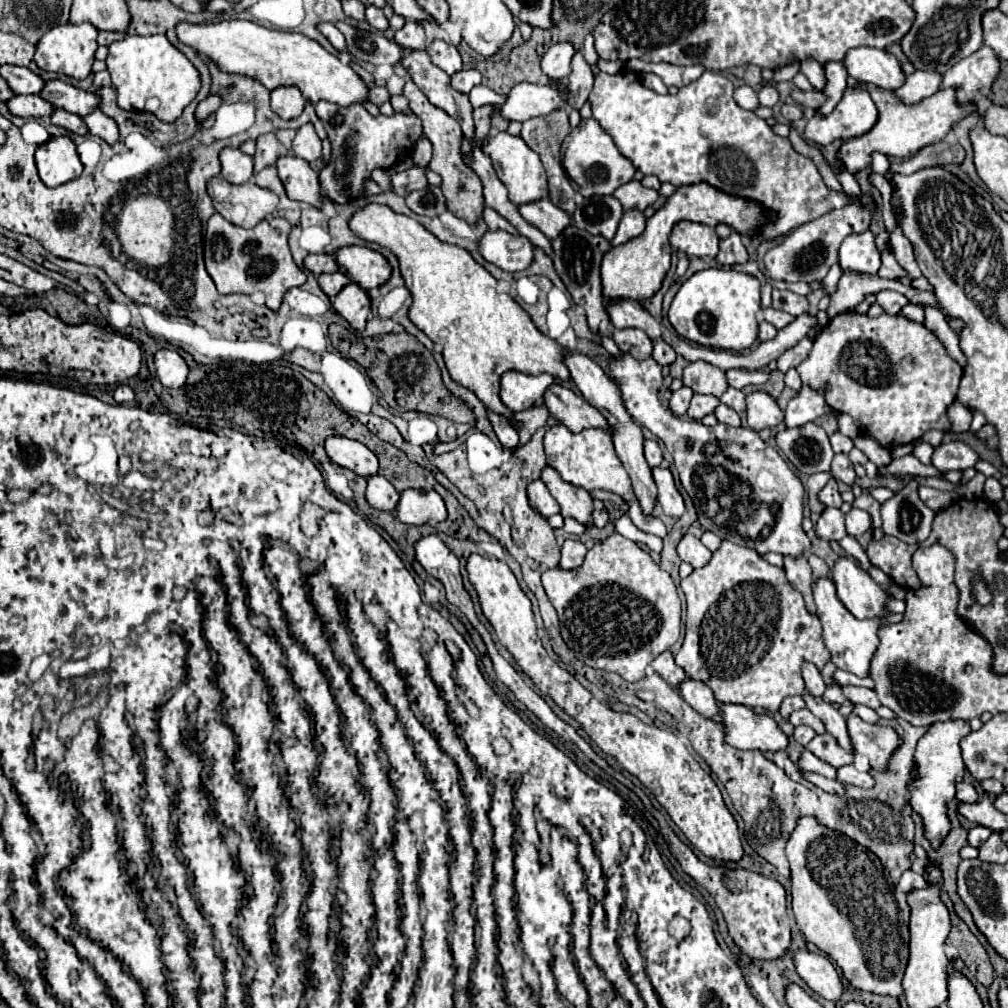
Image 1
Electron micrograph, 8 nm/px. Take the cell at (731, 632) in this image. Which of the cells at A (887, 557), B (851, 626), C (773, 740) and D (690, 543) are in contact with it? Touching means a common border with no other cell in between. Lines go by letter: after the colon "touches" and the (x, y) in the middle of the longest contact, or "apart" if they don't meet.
A: apart
B: touches (822, 637)
C: touches (738, 703)
D: touches (706, 563)

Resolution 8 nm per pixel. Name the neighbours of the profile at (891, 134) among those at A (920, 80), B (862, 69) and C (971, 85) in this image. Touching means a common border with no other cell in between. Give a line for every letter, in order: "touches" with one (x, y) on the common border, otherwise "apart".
A: touches (912, 104)
B: touches (880, 87)
C: touches (955, 98)

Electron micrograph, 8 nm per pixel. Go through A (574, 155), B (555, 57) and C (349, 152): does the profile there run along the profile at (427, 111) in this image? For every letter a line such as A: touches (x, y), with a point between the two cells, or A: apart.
A: apart
B: apart
C: touches (420, 120)

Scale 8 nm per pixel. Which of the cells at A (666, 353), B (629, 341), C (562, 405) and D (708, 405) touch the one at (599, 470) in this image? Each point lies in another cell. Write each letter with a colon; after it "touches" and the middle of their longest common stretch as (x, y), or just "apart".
A: apart
B: apart
C: touches (582, 430)
D: apart

